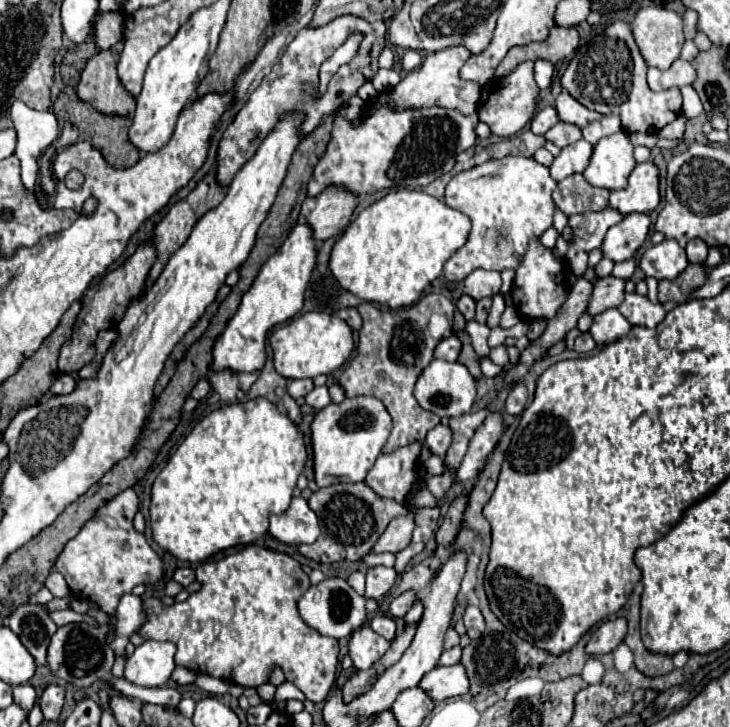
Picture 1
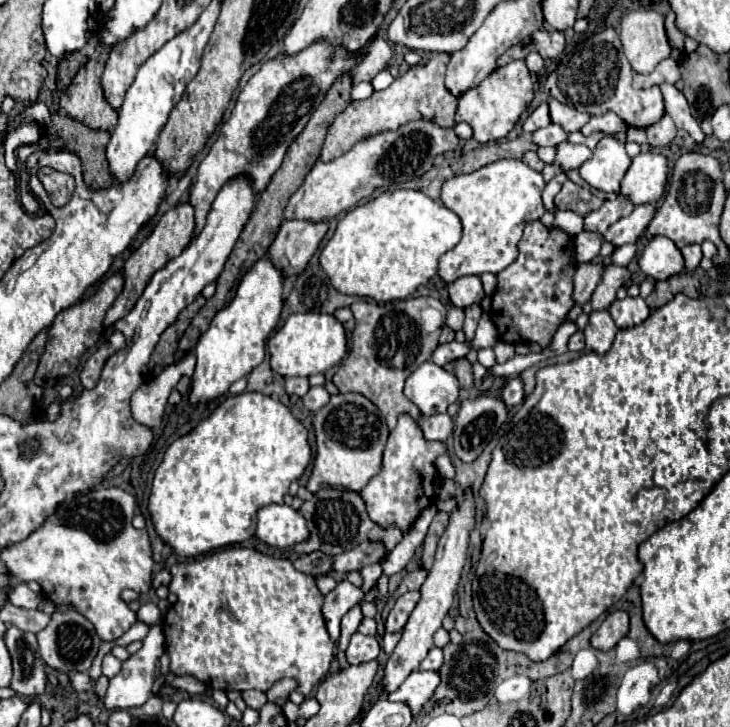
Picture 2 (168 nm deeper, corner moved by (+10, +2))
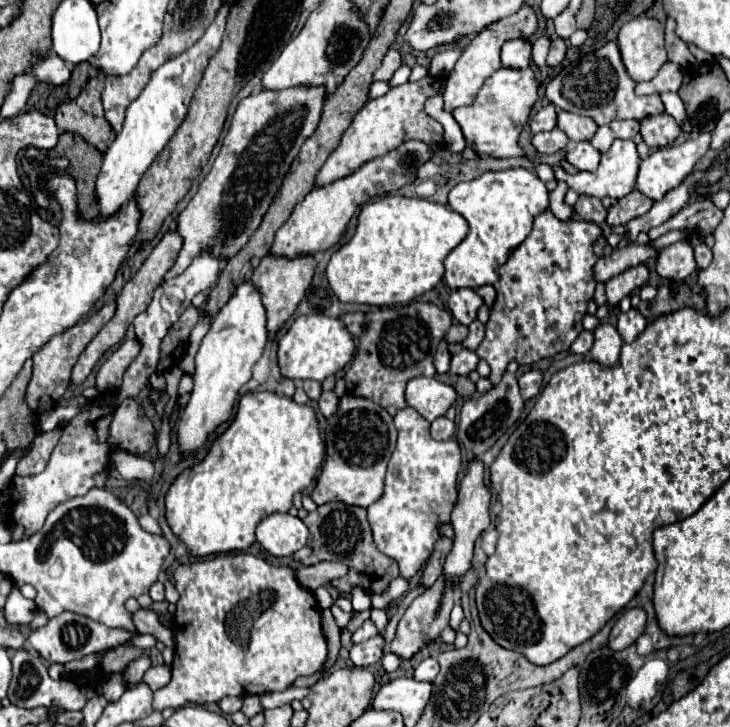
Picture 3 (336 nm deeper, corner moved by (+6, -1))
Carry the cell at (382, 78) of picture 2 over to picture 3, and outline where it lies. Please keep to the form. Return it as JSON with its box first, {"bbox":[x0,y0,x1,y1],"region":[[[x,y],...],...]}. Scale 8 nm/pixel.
{"bbox":[389,65,411,87],"region":[[[401,65],[401,67],[395,71],[395,75],[391,77],[391,81],[389,81],[389,83],[391,83],[393,87],[403,85],[403,83],[407,83],[409,75],[411,75],[411,67],[409,67],[409,65]]]}

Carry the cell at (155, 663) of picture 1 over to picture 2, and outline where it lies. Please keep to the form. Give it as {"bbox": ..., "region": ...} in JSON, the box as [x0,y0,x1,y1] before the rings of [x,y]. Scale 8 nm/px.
{"bbox":[105,626,165,710],"region":[[[153,626],[149,630],[149,634],[143,638],[143,646],[139,652],[131,654],[119,674],[115,678],[109,680],[109,690],[105,694],[105,706],[109,710],[127,710],[127,708],[135,708],[135,706],[141,706],[145,704],[145,700],[151,696],[151,686],[155,682],[155,670],[157,670],[157,662],[159,658],[163,656],[165,652],[165,646],[163,646],[163,628],[161,626]]]}

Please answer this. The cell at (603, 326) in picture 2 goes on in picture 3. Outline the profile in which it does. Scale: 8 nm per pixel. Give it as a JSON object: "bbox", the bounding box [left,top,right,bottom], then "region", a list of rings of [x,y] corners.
{"bbox":[589,323,623,367],"region":[[[601,323],[595,329],[595,343],[593,343],[589,355],[599,365],[613,367],[619,361],[621,345],[623,345],[623,339],[617,333],[617,329],[613,325],[609,325],[609,323]]]}

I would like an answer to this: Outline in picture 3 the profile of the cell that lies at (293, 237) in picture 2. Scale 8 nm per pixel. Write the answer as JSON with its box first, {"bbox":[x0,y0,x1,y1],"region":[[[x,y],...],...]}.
{"bbox":[249,257,317,337],"region":[[[265,257],[259,267],[253,271],[249,283],[261,293],[261,303],[265,305],[267,311],[267,333],[269,337],[277,333],[285,321],[295,313],[299,301],[305,297],[311,279],[313,279],[313,269],[317,261],[313,257],[297,257],[297,259],[281,259],[281,257]]]}

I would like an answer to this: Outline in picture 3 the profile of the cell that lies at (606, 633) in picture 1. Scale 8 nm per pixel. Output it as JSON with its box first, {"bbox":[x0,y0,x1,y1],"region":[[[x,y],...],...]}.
{"bbox":[609,607,647,651],"region":[[[635,607],[635,609],[625,611],[617,619],[617,623],[609,635],[609,647],[613,651],[621,651],[621,649],[633,645],[637,641],[637,637],[645,631],[645,623],[647,623],[647,613],[643,609]]]}

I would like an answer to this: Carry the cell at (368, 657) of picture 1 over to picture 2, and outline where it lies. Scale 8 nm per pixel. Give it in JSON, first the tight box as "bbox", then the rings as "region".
{"bbox":[347,632,379,664],"region":[[[355,632],[349,640],[349,648],[347,648],[347,662],[349,664],[361,664],[361,662],[369,662],[373,658],[379,656],[379,642],[375,636],[365,636]]]}

